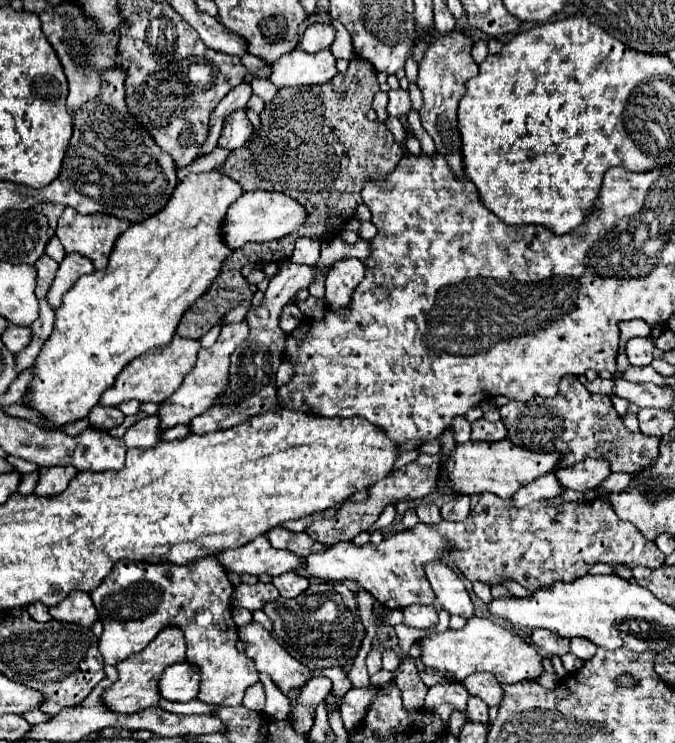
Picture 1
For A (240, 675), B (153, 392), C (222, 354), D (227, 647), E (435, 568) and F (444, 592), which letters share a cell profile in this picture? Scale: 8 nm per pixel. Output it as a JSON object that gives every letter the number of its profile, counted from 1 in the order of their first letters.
{"A":1,"B":2,"C":3,"D":1,"E":4,"F":4}

